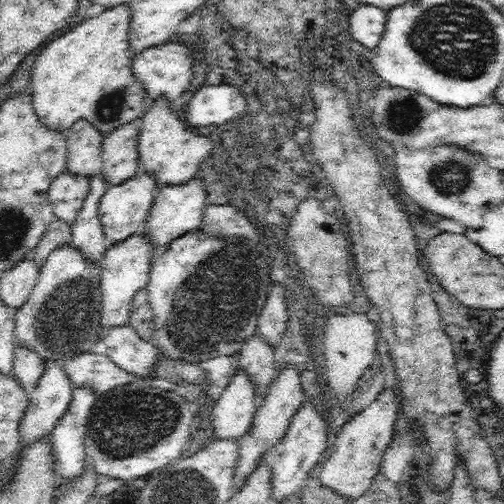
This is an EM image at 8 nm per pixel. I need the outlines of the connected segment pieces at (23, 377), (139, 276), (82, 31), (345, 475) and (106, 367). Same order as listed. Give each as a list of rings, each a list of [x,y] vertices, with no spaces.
[[[18,344],[15,353],[12,374],[15,375],[23,388],[30,392],[44,374],[45,359],[22,344]]]
[[[132,234],[132,237],[123,242],[116,245],[109,244],[100,262],[103,326],[101,334],[108,328],[129,324],[134,295],[138,290],[144,289],[149,281],[154,251],[154,245],[146,239],[146,234]]]
[[[127,4],[105,9],[99,16],[83,19],[73,24],[71,31],[50,41],[36,56],[31,68],[31,101],[44,126],[56,132],[66,132],[76,120],[83,118],[104,135],[135,118],[141,118],[149,106],[145,88],[133,73],[133,55],[130,52],[128,31],[132,13]]]
[[[384,390],[367,408],[354,413],[333,439],[329,456],[321,468],[320,480],[329,489],[347,498],[360,498],[366,494],[374,476],[381,470],[383,454],[388,448],[397,420],[398,402],[392,390]]]
[[[90,351],[76,355],[63,366],[68,378],[75,386],[87,386],[96,394],[102,394],[120,385],[148,378],[120,369],[107,355]]]

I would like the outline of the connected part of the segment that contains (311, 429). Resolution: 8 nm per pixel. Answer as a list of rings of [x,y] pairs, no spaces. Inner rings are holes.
[[[305,399],[298,412],[292,417],[286,434],[264,456],[271,472],[271,498],[276,502],[284,502],[297,495],[305,484],[305,478],[319,464],[323,453],[328,450],[330,446],[327,438],[328,420],[324,418],[326,416],[318,412],[316,407]]]

